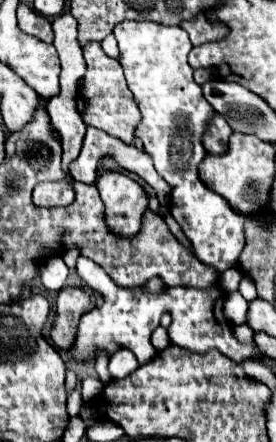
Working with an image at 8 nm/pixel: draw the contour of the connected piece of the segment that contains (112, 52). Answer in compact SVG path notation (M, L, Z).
M112 33L107 35L100 44L101 44L101 47L103 48L103 51L109 57L118 59L118 57L119 57L118 45L117 45L117 41Z

